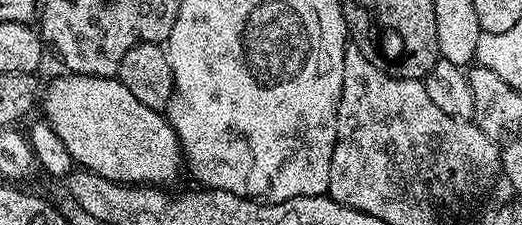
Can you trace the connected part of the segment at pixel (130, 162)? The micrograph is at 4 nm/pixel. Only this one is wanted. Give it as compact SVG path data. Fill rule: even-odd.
M71 72L64 76L44 86L39 105L45 108L44 120L55 129L55 135L63 139L67 151L71 151L71 159L82 170L103 175L103 179L122 185L142 187L169 187L165 185L171 184L180 175L181 169L183 173L181 144L169 126L168 116L139 103L139 99L135 99L135 95L131 95L117 77L88 77Z

